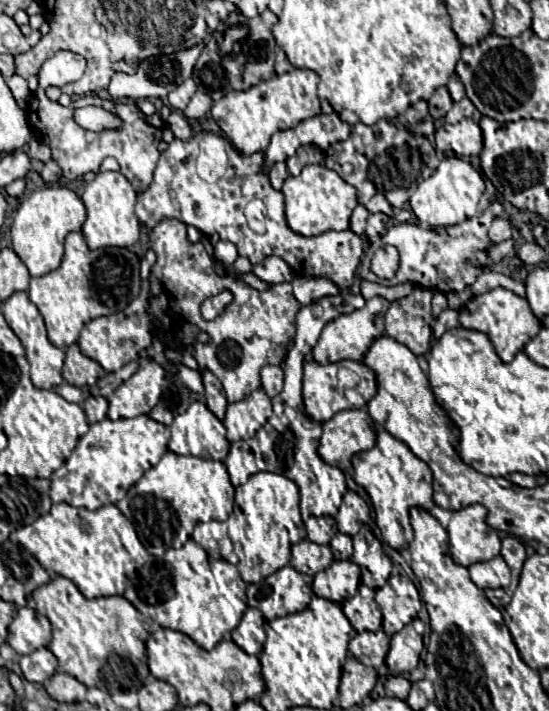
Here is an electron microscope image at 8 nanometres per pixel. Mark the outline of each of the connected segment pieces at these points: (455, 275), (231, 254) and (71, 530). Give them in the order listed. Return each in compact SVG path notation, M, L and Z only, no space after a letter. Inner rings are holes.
M492 201L484 211L484 217L464 221L460 225L452 225L442 231L432 231L418 227L414 223L396 223L392 225L380 241L384 245L394 245L400 253L400 267L392 281L380 281L382 285L398 285L404 281L412 281L426 289L436 289L442 293L461 291L472 285L476 277L488 267L488 227L490 221L502 213L502 205Z
M218 241L218 243L214 245L214 255L216 255L218 261L222 261L222 263L226 263L226 265L232 265L234 259L238 257L238 255L236 255L236 247L234 247L232 243L228 243L228 241Z
M56 503L50 513L21 526L14 534L14 543L24 545L46 571L70 579L86 599L122 595L128 580L137 576L142 567L139 564L152 559L138 538L134 524L113 504L88 511L68 503Z

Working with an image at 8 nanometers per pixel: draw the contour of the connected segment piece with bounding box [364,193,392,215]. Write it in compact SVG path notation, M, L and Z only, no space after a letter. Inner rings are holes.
M378 193L374 195L366 205L364 205L370 213L386 213L386 215L392 215L392 207L388 205L388 201Z

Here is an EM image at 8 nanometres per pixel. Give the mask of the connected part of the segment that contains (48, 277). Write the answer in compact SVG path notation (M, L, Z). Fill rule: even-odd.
M74 231L64 241L62 265L42 277L30 279L28 297L44 317L48 339L64 349L78 341L86 321L116 313L140 295L140 259L130 249L88 249L80 231Z

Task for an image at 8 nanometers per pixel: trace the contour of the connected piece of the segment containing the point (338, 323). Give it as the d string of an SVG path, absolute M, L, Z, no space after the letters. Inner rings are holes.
M374 297L370 301L366 301L366 305L358 311L352 311L348 315L340 315L336 317L334 321L330 321L316 347L312 349L312 355L314 355L314 361L318 361L320 365L326 365L328 361L334 363L334 361L342 361L342 359L354 359L354 361L362 361L364 355L368 353L370 345L380 339L384 335L384 315L390 307L390 301L384 299L384 297Z

